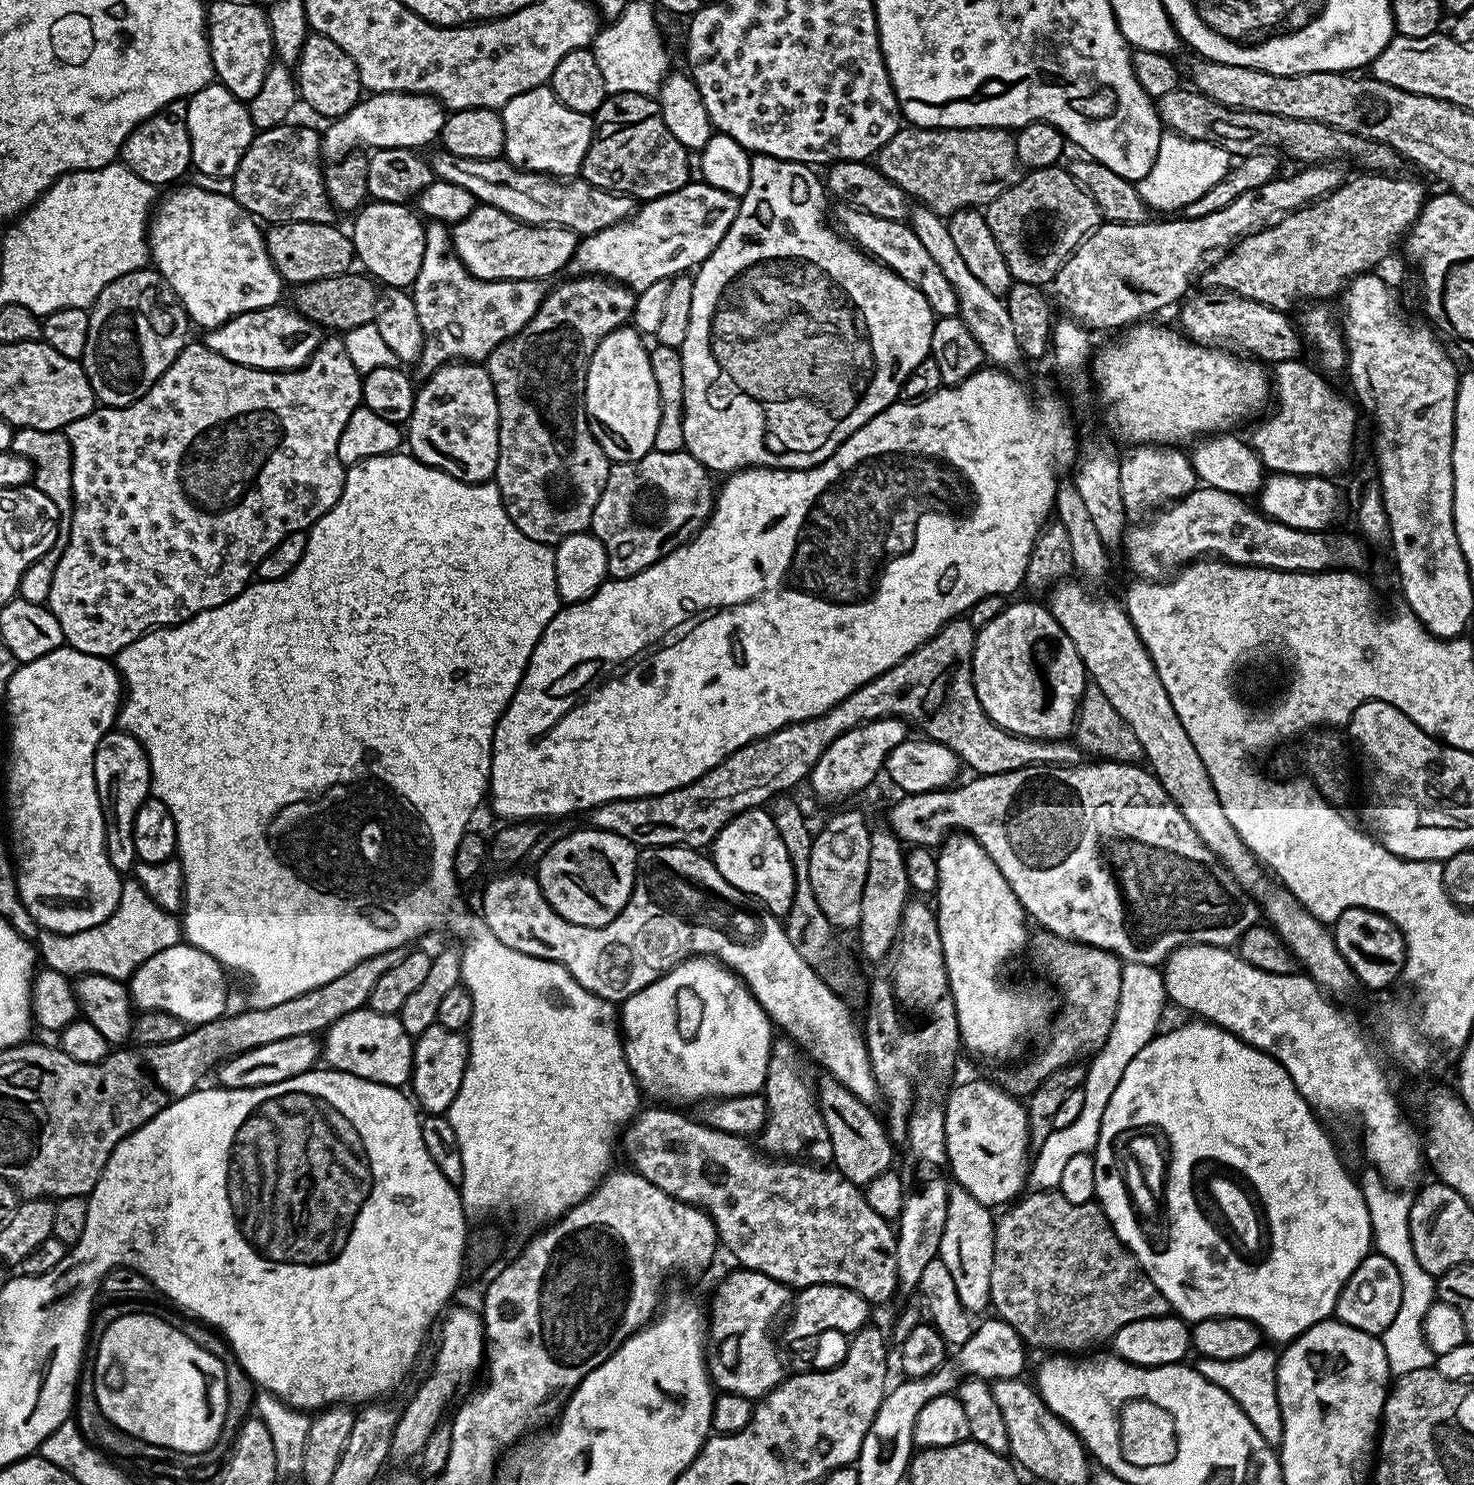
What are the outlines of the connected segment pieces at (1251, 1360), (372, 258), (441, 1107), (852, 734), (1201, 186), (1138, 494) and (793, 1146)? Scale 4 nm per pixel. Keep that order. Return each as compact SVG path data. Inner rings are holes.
M1261 1348L1246 1358L1230 1360L1202 1358L1196 1364L1198 1372L1208 1381L1214 1382L1214 1386L1226 1390L1226 1394L1230 1394L1234 1402L1238 1402L1242 1414L1246 1414L1246 1418L1254 1422L1254 1430L1258 1430L1258 1434L1262 1434L1262 1438L1266 1438L1266 1442L1273 1446L1279 1446L1284 1441L1284 1419L1276 1389L1277 1363L1276 1350Z
M368 202L355 213L356 221L350 227L355 259L364 263L367 275L388 288L411 289L422 266L425 225L410 209L408 204Z
M437 1023L432 1024L430 1030L422 1030L422 1034L415 1037L412 1046L410 1089L412 1088L411 1095L415 1103L428 1114L447 1113L462 1086L467 1065L468 1037L464 1032L446 1030L446 1026Z
M887 716L881 720L868 720L856 728L846 730L818 758L818 762L812 768L810 785L824 800L840 800L843 796L863 793L864 787L881 775L885 767L890 750L894 746L905 743L909 739L909 725L905 721Z
M1175 134L1161 135L1158 142L1158 158L1154 158L1154 166L1150 166L1150 174L1138 182L1140 197L1149 209L1160 214L1172 214L1175 210L1183 210L1194 198L1202 198L1210 186L1214 186L1230 170L1230 157L1226 150L1214 146L1210 142L1188 140Z
M1138 444L1127 449L1128 453L1123 453L1120 456L1120 477L1122 478L1122 502L1126 506L1126 510L1130 514L1136 514L1136 512L1148 512L1151 513L1153 510L1159 509L1161 506L1167 506L1175 501L1184 499L1186 494L1190 494L1198 486L1198 481L1196 479L1196 471L1192 465L1191 455L1187 451L1181 450L1176 446L1165 446L1162 444Z
M788 1038L773 1039L768 1063L767 1082L764 1087L768 1120L758 1138L759 1149L776 1158L794 1158L800 1152L809 1152L818 1162L831 1161L833 1144L829 1140L825 1120L822 1118L819 1099L798 1070L797 1047ZM760 1140L760 1144L759 1144Z

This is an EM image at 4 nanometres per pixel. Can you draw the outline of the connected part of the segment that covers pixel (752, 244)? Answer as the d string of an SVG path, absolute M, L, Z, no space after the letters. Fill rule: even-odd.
M763 154L751 157L749 188L739 197L740 209L722 242L706 257L694 272L694 302L690 306L690 326L686 330L686 342L679 348L682 358L682 382L684 383L684 448L707 468L709 473L731 474L742 468L813 468L834 450L850 434L854 434L870 418L885 412L897 403L900 388L906 378L930 354L930 338L934 313L930 302L910 282L873 260L867 252L861 252L851 240L835 227L828 228L824 221L826 188L816 177L817 169L793 160L779 160Z

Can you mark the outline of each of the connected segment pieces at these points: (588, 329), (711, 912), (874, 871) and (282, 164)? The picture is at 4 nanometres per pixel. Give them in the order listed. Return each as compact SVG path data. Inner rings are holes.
M586 275L572 279L576 280L558 285L553 292L551 289L524 331L499 344L486 361L490 378L496 383L500 423L498 466L494 477L496 489L500 491L506 514L510 514L510 522L514 522L526 538L534 538L534 542L549 546L570 538L570 534L589 531L594 506L598 506L598 498L602 498L602 490L606 490L610 461L590 430L588 411L584 405L586 374L590 358L594 350L598 350L602 338L629 323L637 297L631 288L617 284L615 280ZM551 480L568 484L568 500L559 504L548 497Z
M694 848L639 849L636 870L636 879L632 881L626 906L622 906L620 913L601 928L584 928L559 916L544 897L541 881L524 872L516 872L520 870L505 871L508 872L505 876L496 876L485 886L482 919L486 926L490 926L494 938L498 938L498 942L506 942L510 950L558 962L576 979L578 986L613 1002L629 1000L684 960L691 960L694 956L718 960L743 980L777 1029L782 1028L786 1031L783 1033L801 1049L804 1047L814 1059L820 1060L827 1075L842 1082L842 1086L846 1086L862 1102L875 1105L881 1099L882 1093L872 1073L868 1043L864 1040L861 1025L856 1025L846 1000L830 990L818 973L794 950L785 925L770 909L756 897L748 896L738 890L738 886L726 882L714 861Z
M881 826L872 832L870 866L866 866L866 886L862 886L862 914L858 925L860 948L872 960L883 961L896 944L902 910L910 899L905 855L905 845L893 834L891 828Z
M293 122L279 124L276 128L265 128L253 135L238 170L230 177L233 200L237 200L257 221L273 224L314 222L336 224L338 213L326 194L319 131L299 128Z

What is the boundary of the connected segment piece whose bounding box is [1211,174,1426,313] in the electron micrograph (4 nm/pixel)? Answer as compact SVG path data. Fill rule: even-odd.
M1359 174L1335 188L1329 196L1313 200L1294 212L1281 215L1275 222L1249 232L1236 241L1225 260L1216 264L1216 273L1211 282L1226 286L1242 298L1252 299L1266 307L1287 313L1299 300L1320 302L1323 296L1332 296L1341 291L1349 280L1371 273L1375 264L1380 264L1392 252L1392 247L1405 239L1406 233L1416 223L1424 209L1426 191L1416 180L1405 174Z

